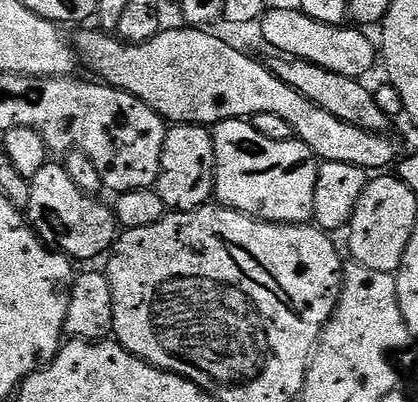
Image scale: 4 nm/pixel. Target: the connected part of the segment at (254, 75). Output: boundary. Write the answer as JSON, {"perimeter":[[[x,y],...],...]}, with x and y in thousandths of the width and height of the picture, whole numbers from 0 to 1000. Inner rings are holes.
{"perimeter":[[[431,65],[433,70],[397,67],[378,90],[359,100],[342,100],[335,104],[301,104],[278,87],[263,85],[251,75],[230,75],[232,80],[194,80],[179,90],[179,127],[203,159],[222,179],[234,179],[239,197],[258,209],[266,219],[292,219],[297,229],[309,229],[316,239],[328,239],[342,251],[354,269],[371,271],[397,301],[431,303],[435,308],[478,308],[483,313],[517,313],[531,308],[538,299],[581,299],[600,294],[610,284],[667,284],[667,294],[677,294],[696,313],[703,341],[720,348],[749,378],[751,391],[761,400],[775,403],[789,398],[792,403],[830,403],[847,408],[876,423],[890,418],[911,418],[902,423],[921,423],[931,405],[938,410],[952,396],[950,358],[938,348],[938,336],[914,333],[907,328],[890,328],[883,318],[864,318],[854,308],[840,303],[821,303],[811,294],[801,294],[801,284],[782,284],[782,274],[773,274],[763,264],[754,264],[754,254],[744,254],[734,244],[725,244],[725,234],[715,234],[715,224],[706,224],[696,214],[687,214],[675,204],[663,187],[653,182],[651,167],[622,159],[615,149],[603,149],[586,129],[574,129],[557,109],[545,109],[538,100],[526,100],[519,90],[507,90],[507,77],[483,75],[471,65]]]}

